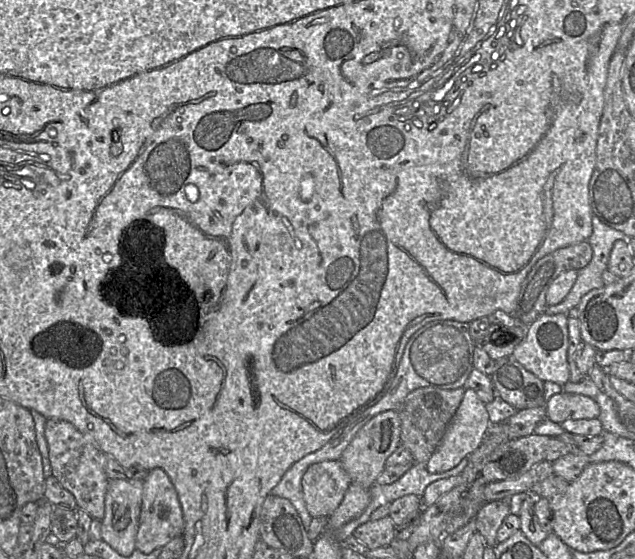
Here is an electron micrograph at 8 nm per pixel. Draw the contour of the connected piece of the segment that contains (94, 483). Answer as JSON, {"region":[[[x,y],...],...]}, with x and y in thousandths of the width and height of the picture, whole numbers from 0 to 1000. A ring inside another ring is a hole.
{"region":[[[74,750],[71,784],[82,852],[118,889],[121,909],[128,909],[145,927],[159,930],[165,918],[165,886],[172,860],[162,837],[162,809],[145,784],[101,751]]]}

